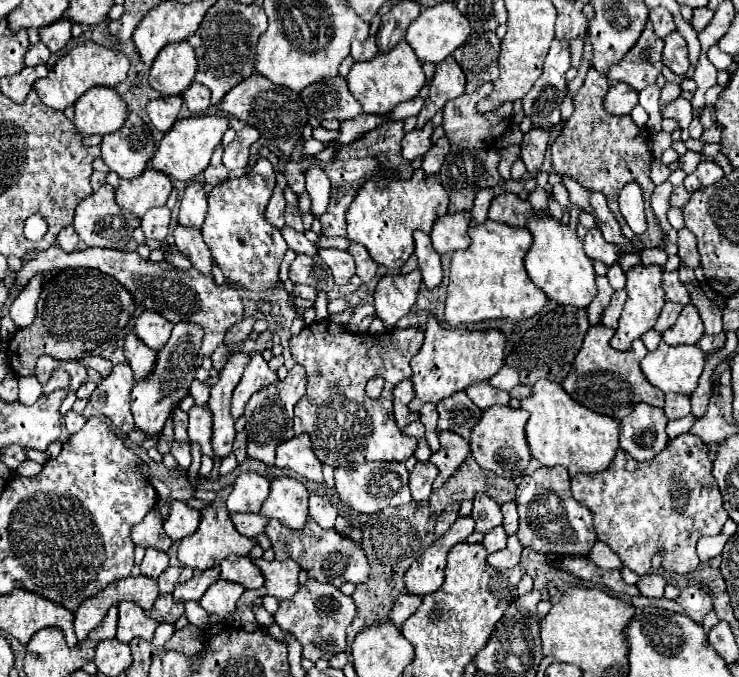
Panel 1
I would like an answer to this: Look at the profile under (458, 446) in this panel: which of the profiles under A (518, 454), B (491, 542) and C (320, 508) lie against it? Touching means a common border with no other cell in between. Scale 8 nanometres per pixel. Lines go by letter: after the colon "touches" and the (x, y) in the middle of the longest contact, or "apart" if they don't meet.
A: touches (469, 447)
B: apart
C: apart

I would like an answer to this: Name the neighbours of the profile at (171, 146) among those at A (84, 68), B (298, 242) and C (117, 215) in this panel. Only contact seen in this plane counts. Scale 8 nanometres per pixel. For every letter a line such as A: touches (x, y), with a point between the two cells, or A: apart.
A: apart
B: apart
C: apart

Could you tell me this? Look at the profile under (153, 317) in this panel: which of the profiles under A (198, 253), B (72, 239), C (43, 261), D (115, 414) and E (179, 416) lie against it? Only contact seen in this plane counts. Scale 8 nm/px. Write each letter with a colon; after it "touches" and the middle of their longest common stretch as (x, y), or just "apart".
A: apart
B: apart
C: touches (160, 313)
D: apart
E: apart

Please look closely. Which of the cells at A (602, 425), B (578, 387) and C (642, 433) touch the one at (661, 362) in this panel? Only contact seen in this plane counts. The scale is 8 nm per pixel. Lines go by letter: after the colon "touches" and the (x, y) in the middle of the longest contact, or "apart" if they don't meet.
A: apart
B: touches (647, 378)
C: apart

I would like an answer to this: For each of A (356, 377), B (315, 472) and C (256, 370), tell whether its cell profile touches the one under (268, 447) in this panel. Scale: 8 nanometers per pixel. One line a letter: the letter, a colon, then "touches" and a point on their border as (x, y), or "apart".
A: touches (301, 397)
B: touches (278, 446)
C: touches (255, 392)

